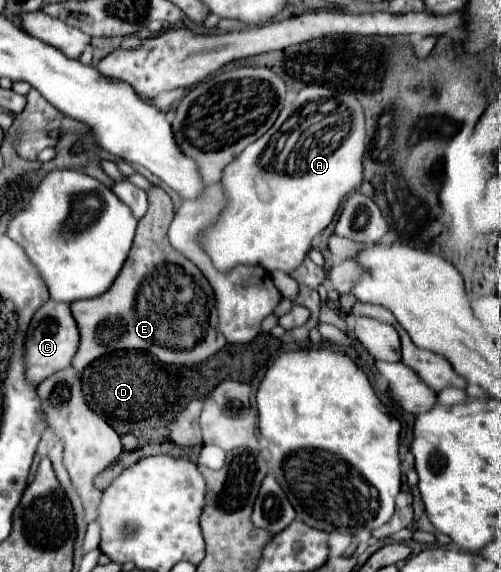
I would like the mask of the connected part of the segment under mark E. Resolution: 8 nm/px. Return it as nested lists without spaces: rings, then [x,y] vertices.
[[[153,186],[149,192],[149,210],[139,220],[133,248],[113,286],[89,300],[71,304],[73,316],[81,330],[81,346],[71,366],[81,372],[95,358],[113,350],[147,350],[163,364],[193,366],[217,354],[225,344],[225,336],[217,326],[217,306],[211,284],[205,274],[167,240],[167,228],[175,216],[175,208],[167,192]]]

